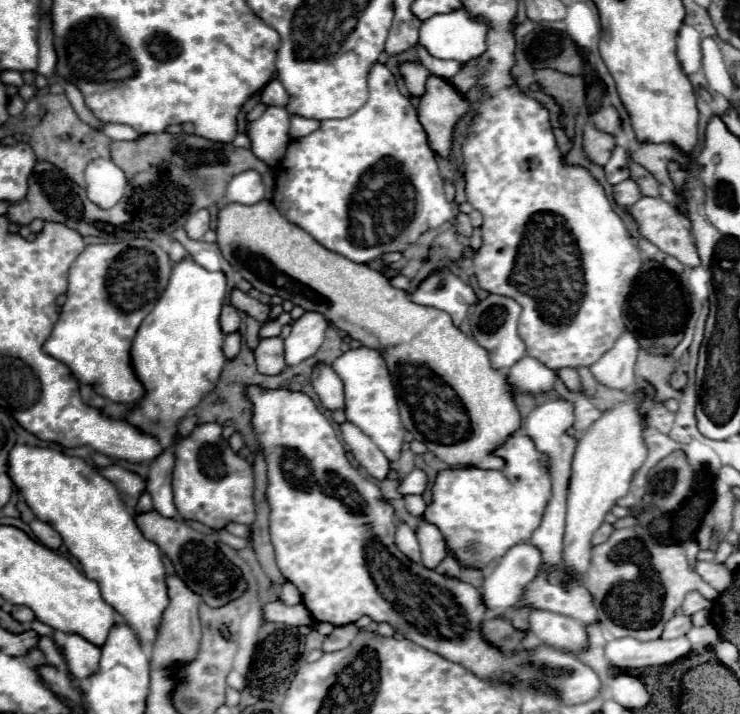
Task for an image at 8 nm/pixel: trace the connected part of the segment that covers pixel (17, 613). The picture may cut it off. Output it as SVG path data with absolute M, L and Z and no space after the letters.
M13 606L13 608L11 608L11 616L13 616L17 622L25 624L25 626L35 620L35 614L33 614L27 606Z

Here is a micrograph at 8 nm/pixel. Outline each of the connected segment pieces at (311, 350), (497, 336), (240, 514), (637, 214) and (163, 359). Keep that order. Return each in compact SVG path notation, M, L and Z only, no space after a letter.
M307 312L291 324L291 334L285 338L285 362L297 366L313 356L323 344L329 322L319 312Z
M489 294L485 300L475 302L471 308L469 320L471 320L473 338L489 352L493 368L511 368L517 360L521 360L527 354L525 342L517 332L519 314L521 314L521 306L513 298L499 296L499 294Z
M199 424L189 436L177 436L175 442L175 470L173 494L181 518L197 520L209 528L223 528L229 520L239 524L253 524L253 468L239 458L223 440L219 424Z
M643 196L641 200L637 200L637 204L631 206L631 214L633 218L639 222L639 232L653 242L655 246L659 246L665 254L675 256L679 262L683 262L689 268L695 268L701 264L699 256L697 256L697 248L691 240L689 234L689 220L677 210L675 202L667 202L663 198L651 198L651 196Z
M193 258L175 262L161 300L157 300L153 312L145 316L133 340L133 368L147 394L127 416L129 424L153 436L171 434L177 422L187 416L205 394L213 390L217 376L225 366L225 356L221 350L225 334L219 326L219 314L225 296L225 272L205 270Z

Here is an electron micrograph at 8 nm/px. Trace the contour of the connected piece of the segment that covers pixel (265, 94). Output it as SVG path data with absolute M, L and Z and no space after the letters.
M271 80L263 90L261 90L261 98L267 106L287 106L289 102L289 96L283 88L283 84L279 80Z

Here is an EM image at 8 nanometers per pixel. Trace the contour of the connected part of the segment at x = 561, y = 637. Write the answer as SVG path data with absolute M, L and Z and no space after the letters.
M533 610L529 612L529 630L543 642L553 648L583 652L589 648L587 630L579 620L561 616L555 612Z

